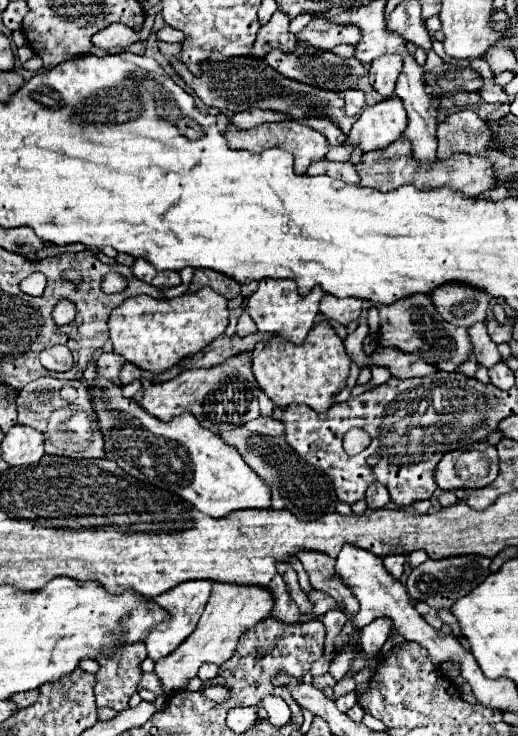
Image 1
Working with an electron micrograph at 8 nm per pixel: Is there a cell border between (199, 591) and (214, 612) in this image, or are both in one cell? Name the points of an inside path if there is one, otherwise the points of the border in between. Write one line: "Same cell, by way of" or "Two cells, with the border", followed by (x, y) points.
Two cells, with the border (156, 662), (173, 653), (175, 649), (178, 649), (181, 643), (197, 628), (199, 619), (207, 606), (213, 582)

